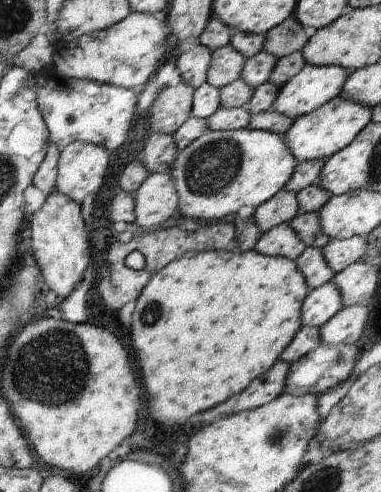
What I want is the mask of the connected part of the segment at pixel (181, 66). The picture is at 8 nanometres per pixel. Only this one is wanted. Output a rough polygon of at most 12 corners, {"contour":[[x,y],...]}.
{"contour":[[196,44],[175,65],[182,82],[207,82],[211,50]]}

